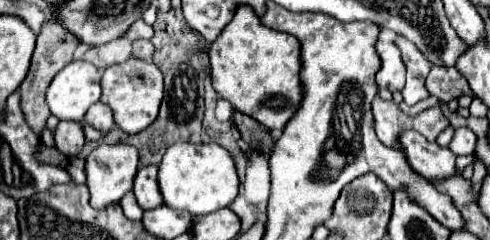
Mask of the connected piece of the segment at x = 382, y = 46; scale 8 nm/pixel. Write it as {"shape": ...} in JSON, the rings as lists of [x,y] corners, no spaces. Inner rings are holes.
{"shape":[[[380,27],[377,53],[381,57],[381,69],[377,73],[377,85],[393,91],[401,91],[405,83],[405,65],[401,53],[395,45],[397,34],[390,29]],[[392,42],[392,43],[391,43]]]}

